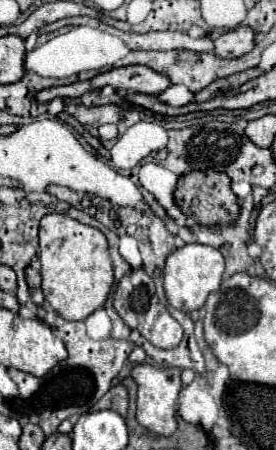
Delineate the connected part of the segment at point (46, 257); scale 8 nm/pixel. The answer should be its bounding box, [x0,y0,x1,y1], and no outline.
[39,215,115,321]

